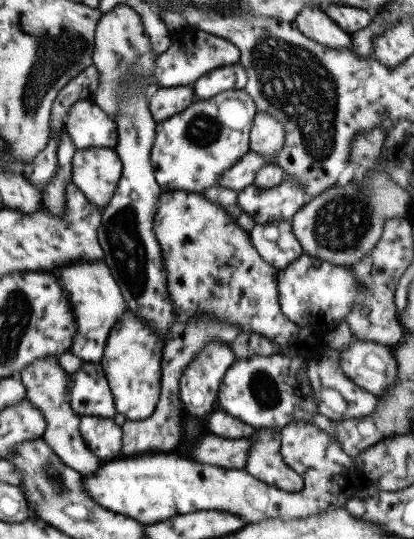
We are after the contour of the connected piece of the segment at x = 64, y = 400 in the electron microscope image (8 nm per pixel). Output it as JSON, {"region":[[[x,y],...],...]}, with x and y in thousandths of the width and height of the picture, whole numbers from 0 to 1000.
{"region":[[[106,662],[68,675],[51,690],[51,709],[63,718],[63,738],[97,759],[111,776],[106,818],[126,829],[126,837],[145,848],[155,863],[174,866],[196,883],[213,883],[237,872],[254,853],[232,848],[208,826],[191,798],[196,770],[184,768],[169,751],[169,694],[140,675],[138,662]]]}

